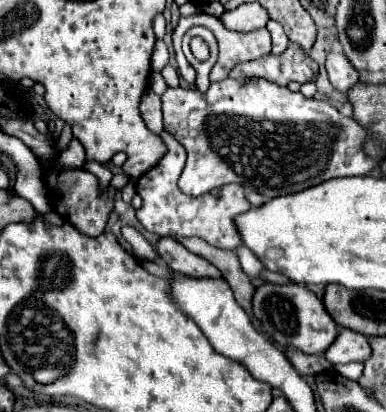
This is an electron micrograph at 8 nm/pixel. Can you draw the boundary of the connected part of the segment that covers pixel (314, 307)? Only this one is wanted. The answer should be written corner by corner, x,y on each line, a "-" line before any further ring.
264,283
254,293
252,311
254,311
254,317
260,321
260,325
264,327
264,331
272,335
274,343
282,347
290,345
306,355
324,353
338,335
338,325
332,321
322,301
312,291
308,291
304,285

